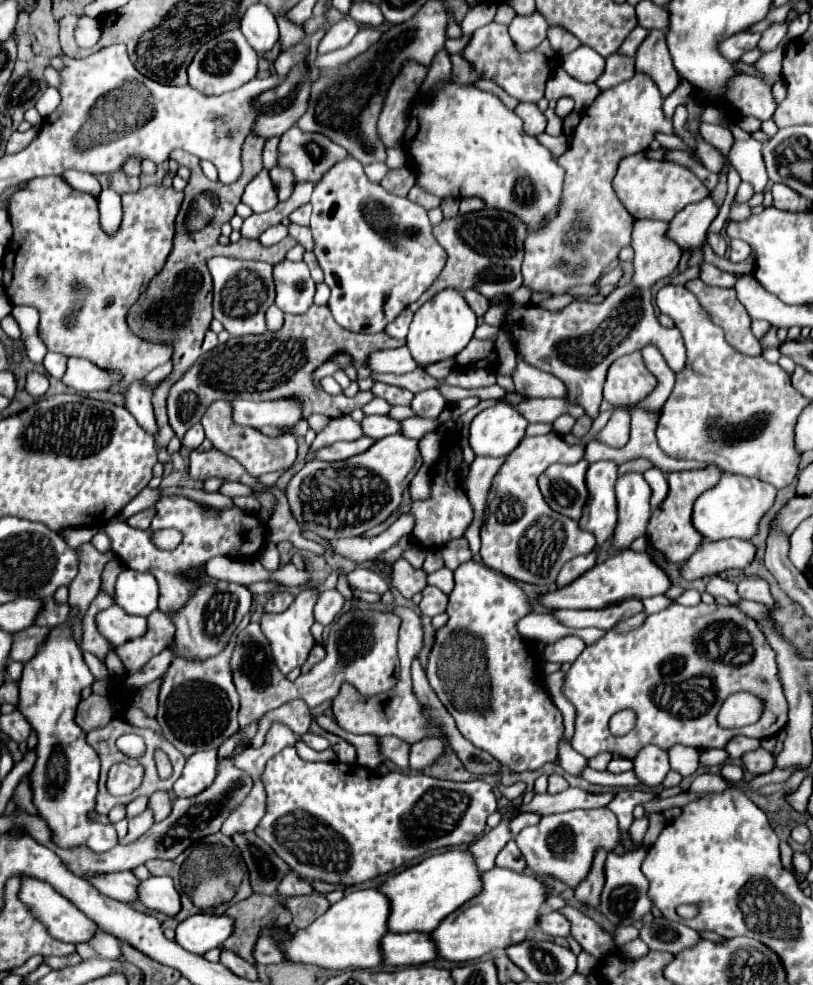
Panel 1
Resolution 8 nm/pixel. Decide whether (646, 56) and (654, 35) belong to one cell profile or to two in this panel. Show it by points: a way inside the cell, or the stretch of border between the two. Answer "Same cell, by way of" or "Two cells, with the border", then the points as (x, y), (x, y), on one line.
Same cell, by way of (649, 50)

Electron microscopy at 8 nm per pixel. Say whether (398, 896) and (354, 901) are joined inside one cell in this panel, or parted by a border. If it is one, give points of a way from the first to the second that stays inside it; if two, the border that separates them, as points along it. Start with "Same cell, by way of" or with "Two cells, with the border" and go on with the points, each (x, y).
Two cells, with the border (376, 889), (379, 890), (379, 892), (384, 893), (384, 895), (387, 897), (387, 900), (389, 900), (390, 912), (388, 917), (388, 932)

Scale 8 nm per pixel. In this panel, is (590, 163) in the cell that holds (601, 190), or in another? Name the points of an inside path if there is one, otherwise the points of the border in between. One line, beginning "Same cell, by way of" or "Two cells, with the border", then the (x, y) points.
Same cell, by way of (597, 185)

